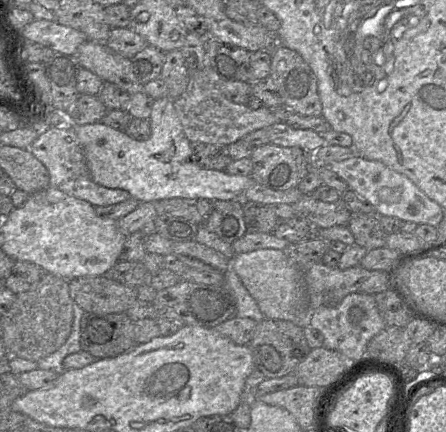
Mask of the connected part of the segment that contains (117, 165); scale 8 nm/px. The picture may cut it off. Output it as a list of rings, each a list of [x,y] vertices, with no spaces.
[[[172,98],[156,99],[149,121],[151,135],[146,140],[136,140],[125,131],[101,121],[73,125],[94,182],[111,189],[123,189],[139,203],[157,203],[172,198],[210,202],[243,199],[244,192],[254,183],[251,176],[232,175],[196,164],[193,161],[193,144],[185,136]]]

